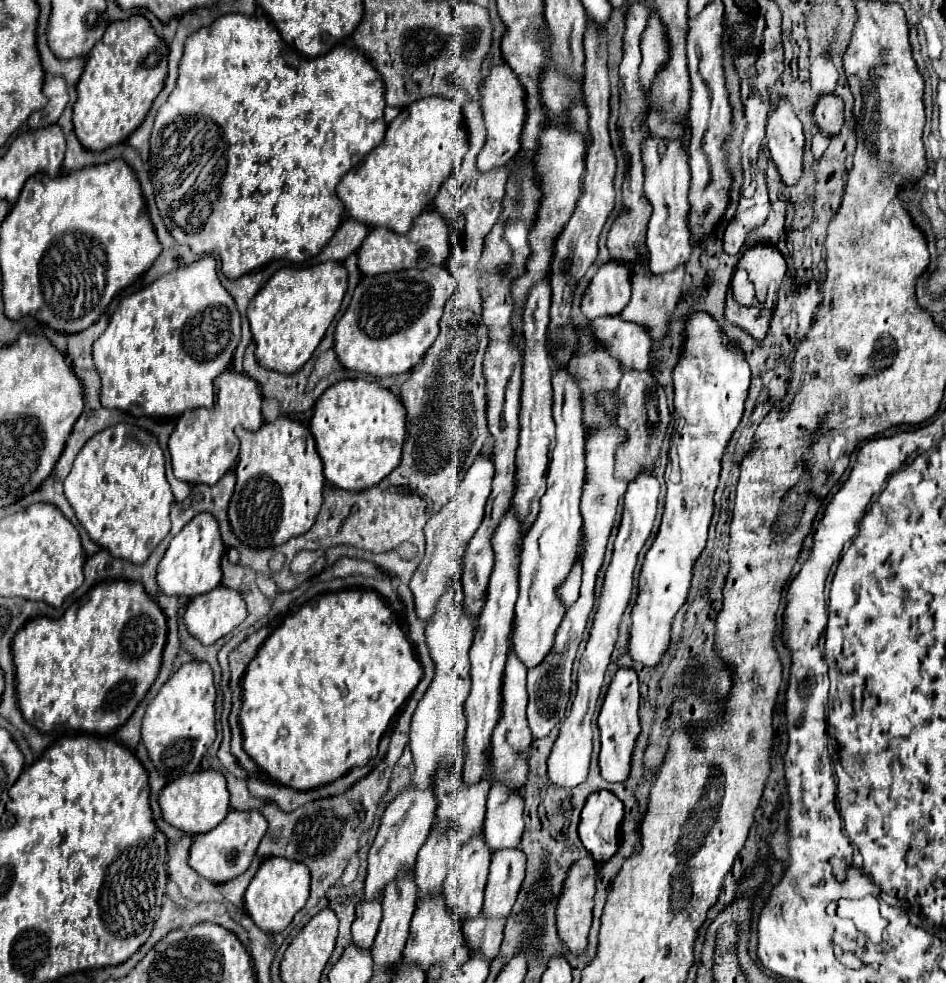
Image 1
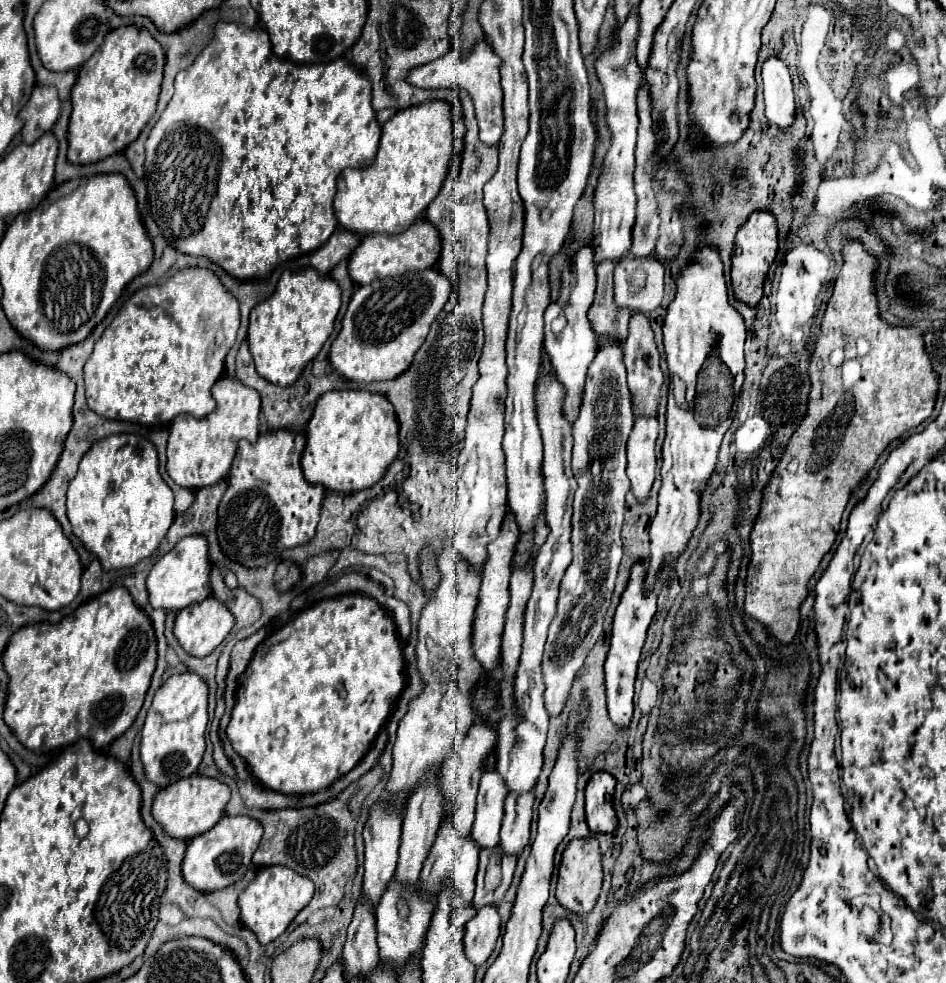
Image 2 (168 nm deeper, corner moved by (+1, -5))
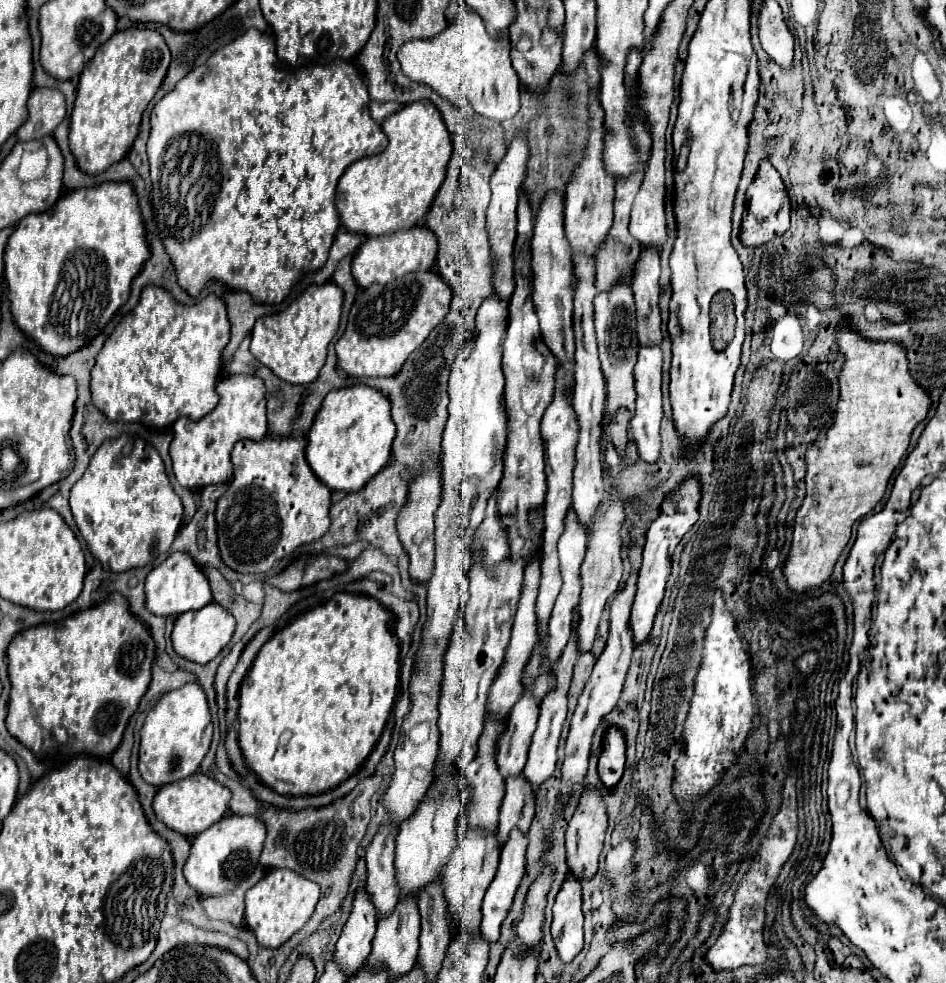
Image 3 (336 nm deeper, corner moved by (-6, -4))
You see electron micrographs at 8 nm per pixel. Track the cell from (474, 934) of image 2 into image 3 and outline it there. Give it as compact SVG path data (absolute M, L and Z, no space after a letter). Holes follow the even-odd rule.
M513 828L511 834L509 834L509 840L503 844L501 848L501 860L499 860L499 870L483 898L483 920L481 920L481 934L489 940L489 942L497 942L499 940L499 930L501 930L501 922L505 920L511 904L513 904L513 896L515 896L515 890L525 874L525 868L527 868L527 862L525 862L525 850L527 850L527 834L519 832L519 828Z

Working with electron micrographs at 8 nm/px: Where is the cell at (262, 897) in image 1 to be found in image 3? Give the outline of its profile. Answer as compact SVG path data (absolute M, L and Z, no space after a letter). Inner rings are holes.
M287 868L269 870L245 896L245 924L263 948L279 948L311 918L319 900L319 886Z

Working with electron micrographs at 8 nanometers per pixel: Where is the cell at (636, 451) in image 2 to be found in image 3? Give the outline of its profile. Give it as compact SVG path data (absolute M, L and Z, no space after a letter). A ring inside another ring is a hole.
M641 346L639 358L635 364L635 416L631 418L631 436L635 438L639 456L645 462L655 462L659 458L661 450L661 436L659 436L659 422L663 418L661 410L661 348L659 346Z

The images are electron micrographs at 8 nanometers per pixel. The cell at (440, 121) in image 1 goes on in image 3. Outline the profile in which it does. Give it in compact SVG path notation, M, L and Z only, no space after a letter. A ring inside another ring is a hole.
M413 102L381 124L389 146L373 156L351 164L337 184L335 206L341 224L349 232L363 236L393 234L397 230L413 228L427 214L451 160L453 140L447 132L441 112L431 102Z

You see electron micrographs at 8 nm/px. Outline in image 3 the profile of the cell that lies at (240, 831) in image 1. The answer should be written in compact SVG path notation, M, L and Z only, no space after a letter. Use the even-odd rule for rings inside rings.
M223 816L191 840L191 852L185 862L185 880L199 896L211 898L235 890L259 862L265 842L265 824L257 816Z

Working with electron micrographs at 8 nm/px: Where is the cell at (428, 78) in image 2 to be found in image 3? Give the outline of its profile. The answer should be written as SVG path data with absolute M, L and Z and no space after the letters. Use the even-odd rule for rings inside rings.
M467 8L457 14L453 22L441 32L441 36L433 36L431 40L409 40L405 42L397 58L401 62L401 70L413 82L421 82L431 86L439 96L463 106L465 102L481 116L505 122L513 118L519 110L519 78L515 68L511 66L509 56L509 40L493 38L483 18Z

